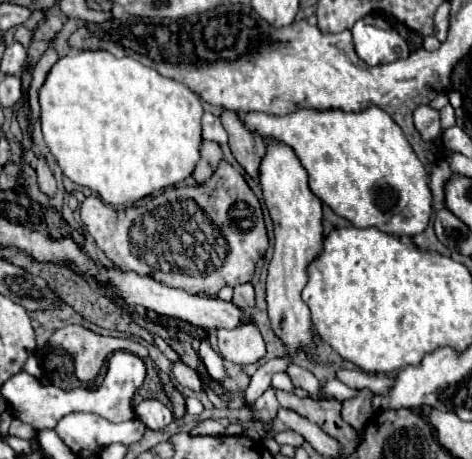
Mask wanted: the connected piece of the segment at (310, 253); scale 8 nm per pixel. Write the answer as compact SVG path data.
M267 141L267 153L261 163L259 183L263 189L265 205L275 225L275 253L267 273L267 311L269 311L271 329L287 347L287 355L275 357L255 371L245 393L247 403L253 403L271 385L271 377L277 371L287 371L291 359L301 349L315 353L317 345L315 345L315 331L311 325L311 313L305 301L301 299L301 291L303 285L307 285L307 265L315 261L315 257L319 257L319 253L323 251L321 199L311 193L307 185L307 171L299 163L293 149L277 141Z

